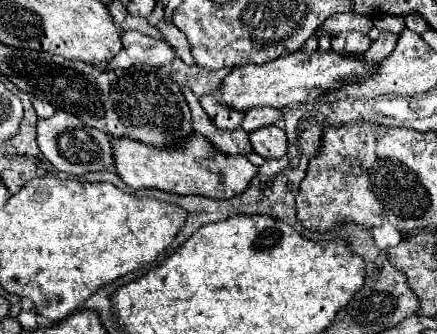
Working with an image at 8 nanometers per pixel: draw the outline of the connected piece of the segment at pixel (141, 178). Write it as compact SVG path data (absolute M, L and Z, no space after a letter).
M197 133L191 135L179 149L159 151L129 137L113 139L115 169L117 175L133 189L161 189L175 195L201 195L209 199L231 199L249 187L249 181L257 175L257 167L249 163L247 157L221 155L209 149Z

